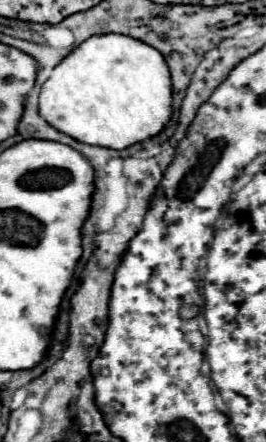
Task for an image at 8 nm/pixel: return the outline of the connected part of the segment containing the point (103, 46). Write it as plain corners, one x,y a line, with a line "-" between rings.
93,35
77,45
41,85
39,115
57,131
87,143
109,149
127,149
133,143
157,135
171,117
171,75
163,55
151,45
127,35

